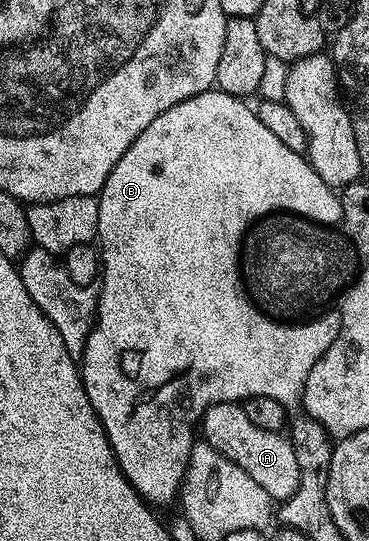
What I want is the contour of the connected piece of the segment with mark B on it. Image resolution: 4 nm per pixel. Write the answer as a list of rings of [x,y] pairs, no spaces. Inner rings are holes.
[[[215,87],[194,95],[190,99],[182,99],[170,111],[162,111],[134,143],[130,143],[130,151],[118,159],[114,171],[106,179],[98,194],[98,252],[102,262],[102,276],[98,281],[96,298],[96,320],[90,335],[86,339],[84,356],[79,358],[78,368],[82,382],[82,391],[88,397],[88,408],[93,409],[102,423],[108,436],[110,447],[116,456],[116,462],[126,479],[134,487],[140,498],[153,507],[168,505],[180,495],[180,484],[184,482],[184,472],[188,466],[190,455],[194,452],[192,440],[198,437],[198,426],[204,420],[204,412],[218,403],[231,401],[243,403],[250,397],[266,395],[270,399],[278,399],[285,403],[303,402],[304,384],[314,368],[314,363],[326,355],[330,343],[338,339],[340,315],[336,311],[325,311],[321,317],[307,321],[304,325],[294,327],[278,327],[278,323],[264,321],[264,317],[256,317],[244,301],[236,301],[236,237],[240,237],[240,229],[244,229],[244,221],[248,217],[256,217],[256,213],[264,213],[264,209],[276,209],[276,205],[284,205],[292,213],[302,215],[319,225],[339,226],[342,222],[342,203],[340,194],[331,185],[322,183],[318,171],[308,161],[307,156],[290,151],[278,135],[272,134],[258,119],[255,108],[247,100],[224,93]]]

